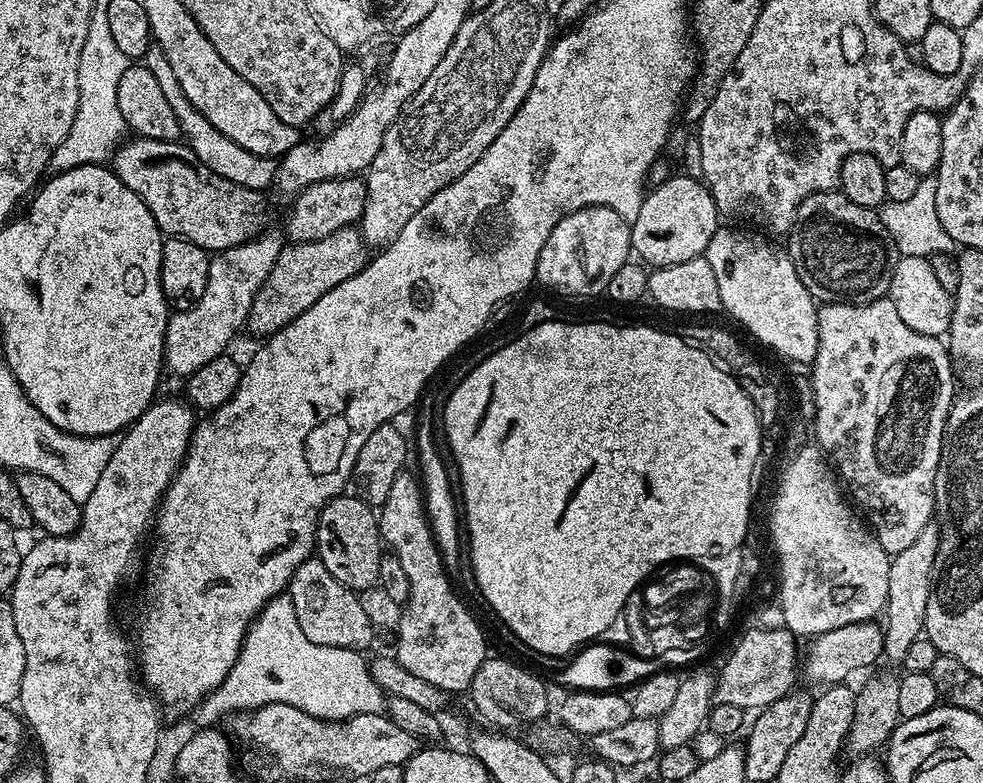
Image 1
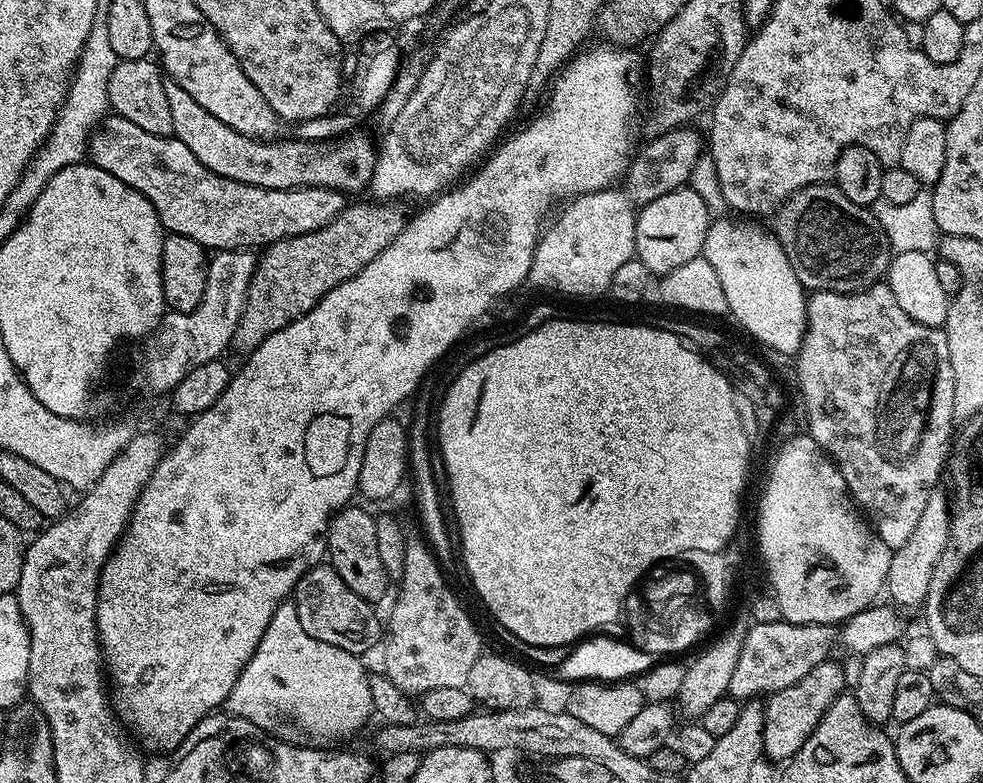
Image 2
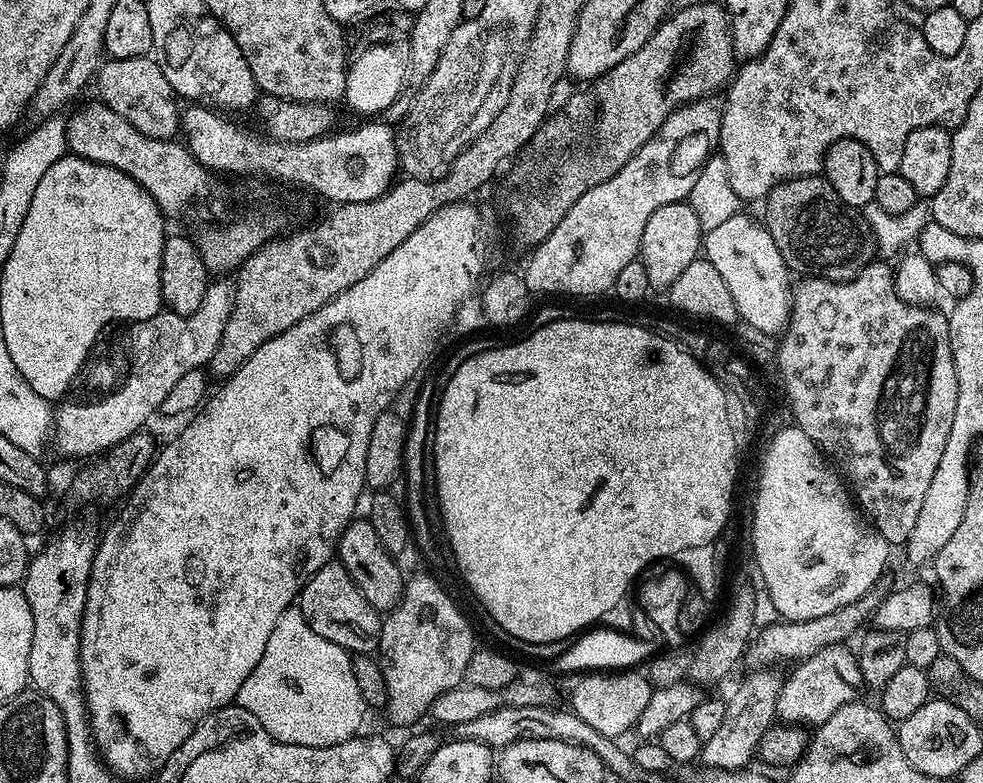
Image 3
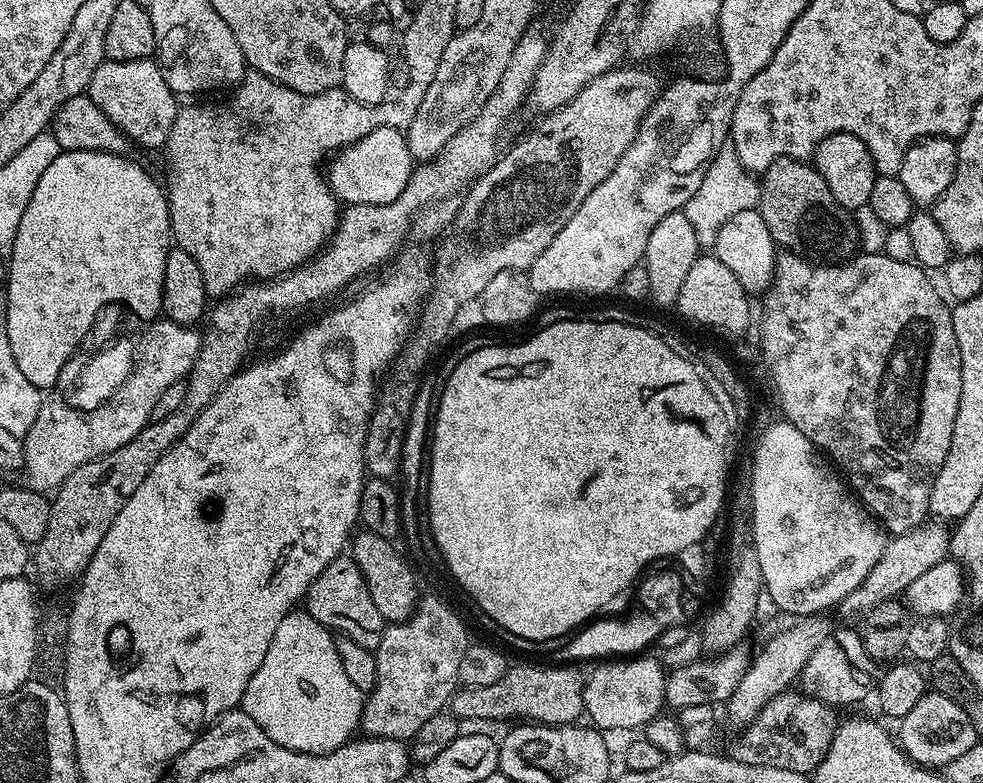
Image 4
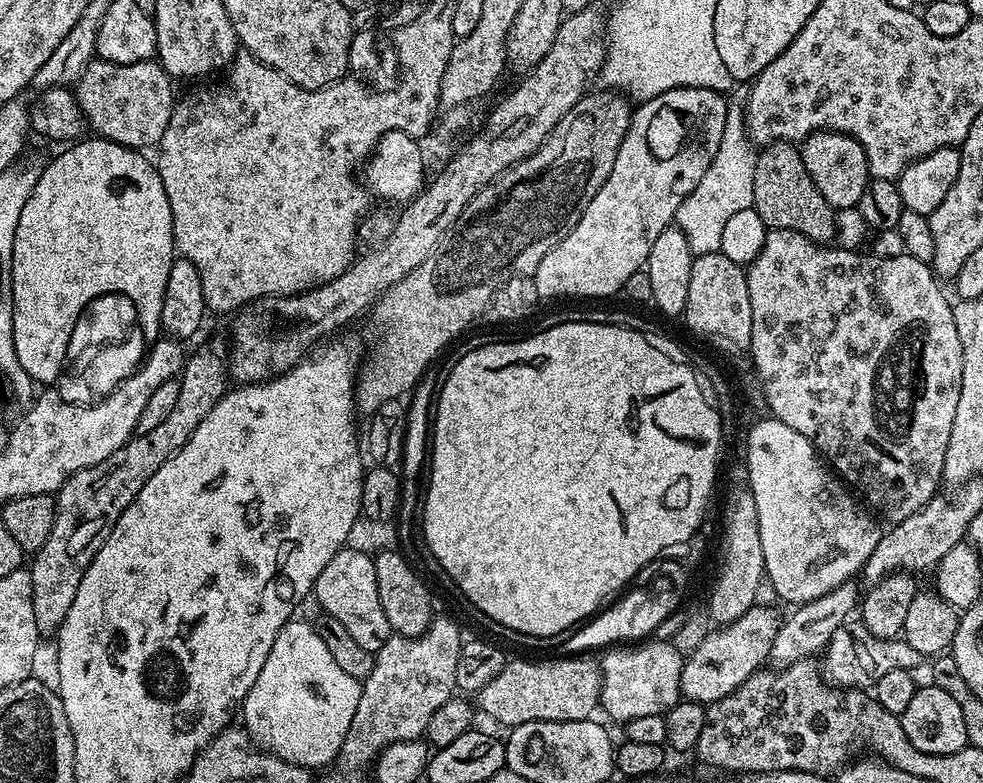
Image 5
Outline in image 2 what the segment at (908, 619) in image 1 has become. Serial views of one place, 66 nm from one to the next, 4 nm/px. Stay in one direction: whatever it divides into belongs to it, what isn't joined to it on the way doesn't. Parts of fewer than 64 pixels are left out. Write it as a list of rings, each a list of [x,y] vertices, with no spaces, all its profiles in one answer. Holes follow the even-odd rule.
[[[937,490],[930,494],[930,499],[918,518],[917,528],[910,533],[910,538],[906,538],[906,542],[902,542],[902,546],[892,553],[886,581],[886,596],[889,596],[887,599],[897,609],[919,609],[923,605],[926,594],[930,590],[930,578],[934,566],[938,566],[938,558],[942,558],[942,550],[946,550],[946,542],[950,538],[952,510],[949,497],[943,496],[942,492]]]

